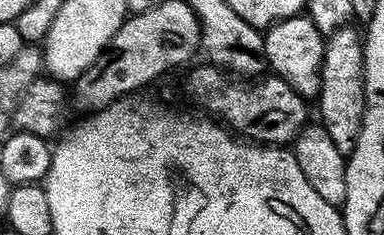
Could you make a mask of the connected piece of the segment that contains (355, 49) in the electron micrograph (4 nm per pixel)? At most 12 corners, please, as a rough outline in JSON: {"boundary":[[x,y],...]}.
{"boundary":[[351,24],[323,48],[318,121],[349,156],[367,112],[364,39]]}

